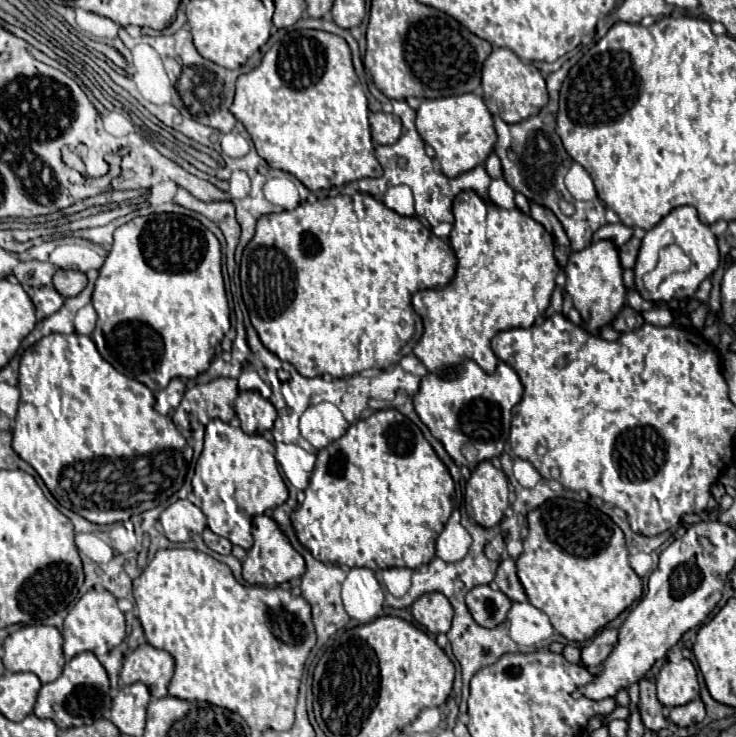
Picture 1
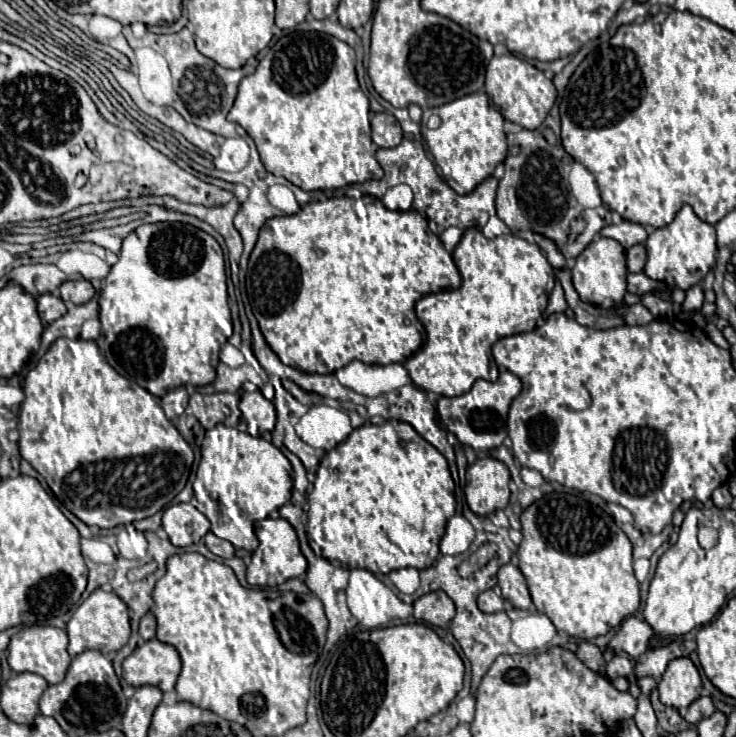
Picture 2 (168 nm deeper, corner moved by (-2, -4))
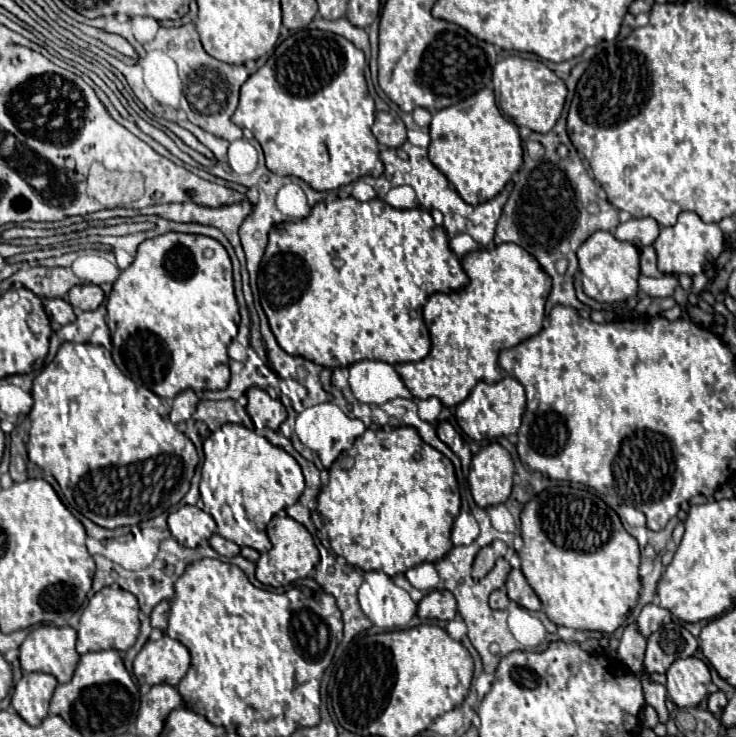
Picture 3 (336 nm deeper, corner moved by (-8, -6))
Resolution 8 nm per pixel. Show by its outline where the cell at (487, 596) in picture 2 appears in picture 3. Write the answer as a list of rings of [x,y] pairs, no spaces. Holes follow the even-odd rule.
[[[505,587],[491,593],[491,597],[489,597],[489,607],[491,609],[507,609],[507,605],[509,605],[509,597],[507,597]]]

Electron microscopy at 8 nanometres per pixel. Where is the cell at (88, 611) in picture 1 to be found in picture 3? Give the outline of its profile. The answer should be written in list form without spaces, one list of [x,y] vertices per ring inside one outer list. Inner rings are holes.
[[[103,587],[89,599],[89,605],[81,615],[77,629],[77,653],[83,655],[89,651],[103,651],[103,649],[127,651],[129,647],[133,647],[137,635],[139,635],[139,605],[135,595],[123,589]]]

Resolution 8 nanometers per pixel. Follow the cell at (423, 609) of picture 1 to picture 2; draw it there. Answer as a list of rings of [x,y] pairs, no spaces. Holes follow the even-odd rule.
[[[431,591],[413,603],[413,617],[423,623],[447,627],[455,617],[455,603],[445,591]]]

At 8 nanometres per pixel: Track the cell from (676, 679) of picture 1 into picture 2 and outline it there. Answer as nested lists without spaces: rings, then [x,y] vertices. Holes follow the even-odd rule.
[[[689,657],[669,661],[659,681],[659,699],[663,705],[685,709],[701,695],[701,675]]]

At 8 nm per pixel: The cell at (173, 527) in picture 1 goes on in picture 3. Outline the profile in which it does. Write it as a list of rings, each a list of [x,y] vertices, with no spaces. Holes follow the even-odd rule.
[[[185,505],[171,513],[167,523],[171,535],[183,547],[197,547],[201,541],[207,541],[215,533],[213,517],[195,505]]]

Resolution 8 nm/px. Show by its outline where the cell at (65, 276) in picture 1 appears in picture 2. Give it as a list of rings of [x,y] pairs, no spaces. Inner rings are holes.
[[[77,279],[77,281],[65,281],[59,287],[59,293],[65,303],[71,301],[75,305],[81,305],[81,303],[87,303],[95,295],[95,289],[87,279]]]

